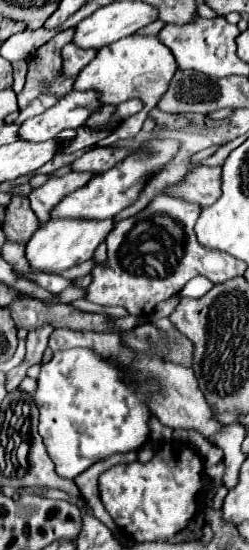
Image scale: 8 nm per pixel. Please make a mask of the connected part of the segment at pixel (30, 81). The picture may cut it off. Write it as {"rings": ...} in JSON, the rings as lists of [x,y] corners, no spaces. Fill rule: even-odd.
{"rings":[[[71,29],[61,31],[57,37],[53,37],[47,45],[43,45],[33,61],[29,61],[29,73],[27,73],[27,83],[23,91],[17,95],[19,99],[19,109],[25,109],[35,97],[45,93],[47,83],[53,83],[61,71],[61,57],[59,51],[63,45],[71,41]]]}

